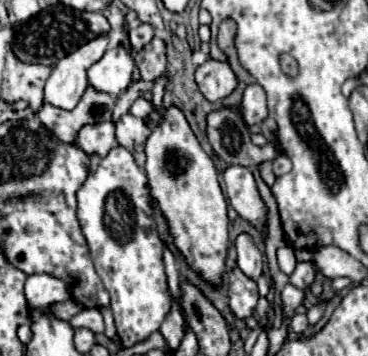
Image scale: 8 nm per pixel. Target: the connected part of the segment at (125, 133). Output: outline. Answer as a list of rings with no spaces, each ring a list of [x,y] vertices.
[[[125,113],[119,121],[117,121],[117,143],[127,147],[137,165],[143,167],[145,165],[145,153],[143,153],[143,147],[145,147],[145,139],[149,137],[151,129],[157,125],[159,121],[151,121],[151,119],[137,119],[133,117],[131,113]]]

